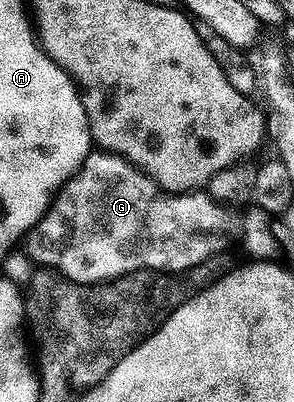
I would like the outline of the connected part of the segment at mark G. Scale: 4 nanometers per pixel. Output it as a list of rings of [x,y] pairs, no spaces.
[[[101,149],[91,150],[90,156],[82,162],[80,165],[80,169],[77,173],[75,173],[67,183],[65,183],[62,188],[58,190],[57,195],[54,196],[53,203],[50,204],[50,208],[46,210],[44,219],[45,222],[41,224],[40,232],[42,231],[42,235],[46,240],[43,241],[42,247],[34,247],[29,248],[28,254],[31,259],[34,260],[35,264],[41,265],[46,269],[53,269],[63,275],[68,279],[72,279],[77,283],[101,283],[105,281],[109,281],[112,279],[118,279],[121,275],[130,275],[131,273],[142,273],[147,271],[164,271],[167,273],[185,273],[190,270],[192,267],[198,267],[200,264],[205,263],[207,261],[213,260],[215,258],[214,254],[217,253],[218,250],[222,247],[222,211],[224,211],[223,204],[219,203],[217,199],[211,199],[209,194],[206,193],[160,193],[160,189],[156,186],[151,179],[147,177],[145,173],[139,171],[137,167],[132,166],[126,159],[121,159],[119,155],[112,155],[108,151],[104,151]]]

